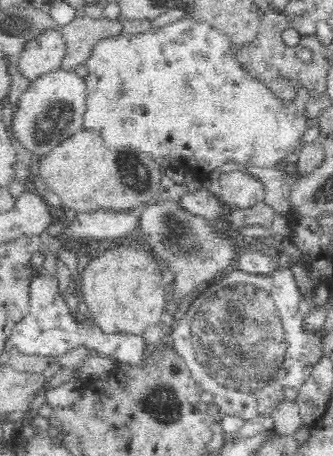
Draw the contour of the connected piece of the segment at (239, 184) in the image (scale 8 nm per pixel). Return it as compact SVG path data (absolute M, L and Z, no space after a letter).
M245 168L222 173L218 179L218 196L226 205L235 209L252 207L263 201L265 191L262 183L249 174Z

